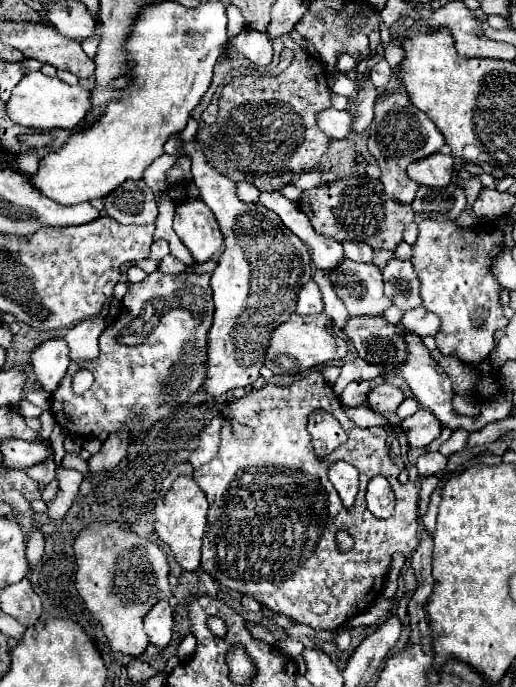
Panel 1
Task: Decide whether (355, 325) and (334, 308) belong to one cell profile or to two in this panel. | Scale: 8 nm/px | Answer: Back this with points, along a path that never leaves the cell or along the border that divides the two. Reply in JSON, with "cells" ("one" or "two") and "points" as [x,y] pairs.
{"cells":"two","points":[[341,331],[349,315]]}

